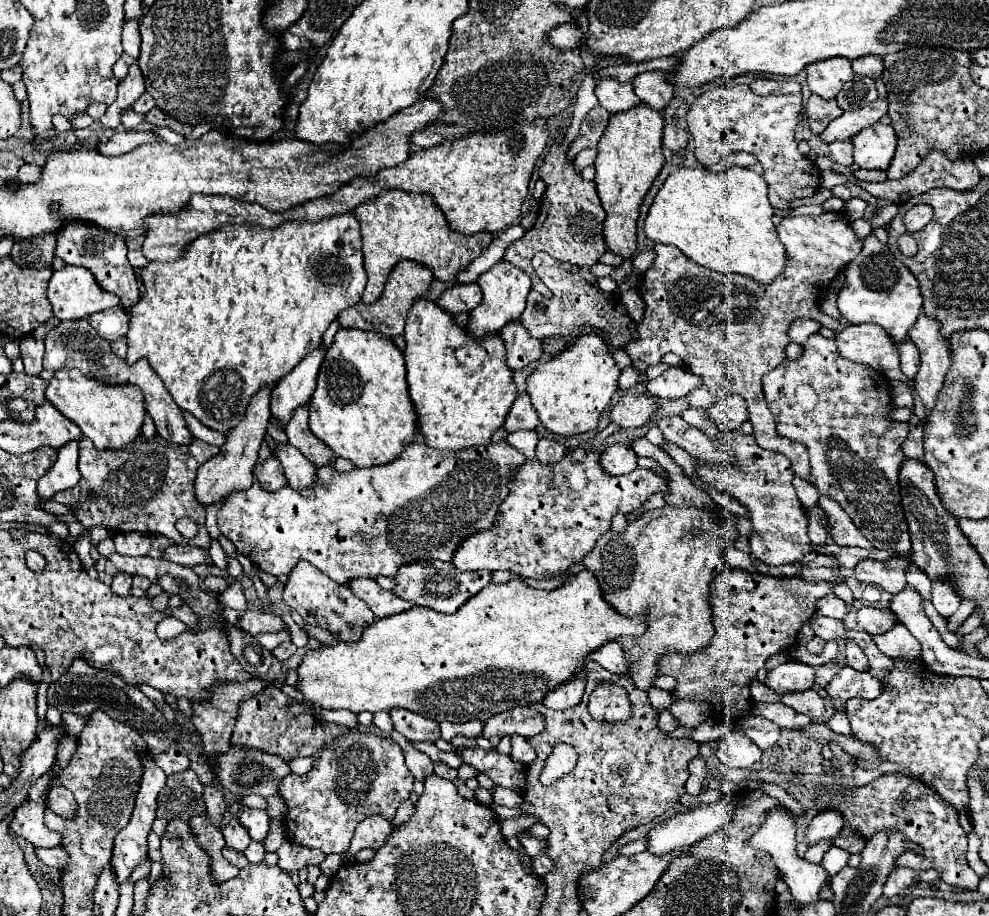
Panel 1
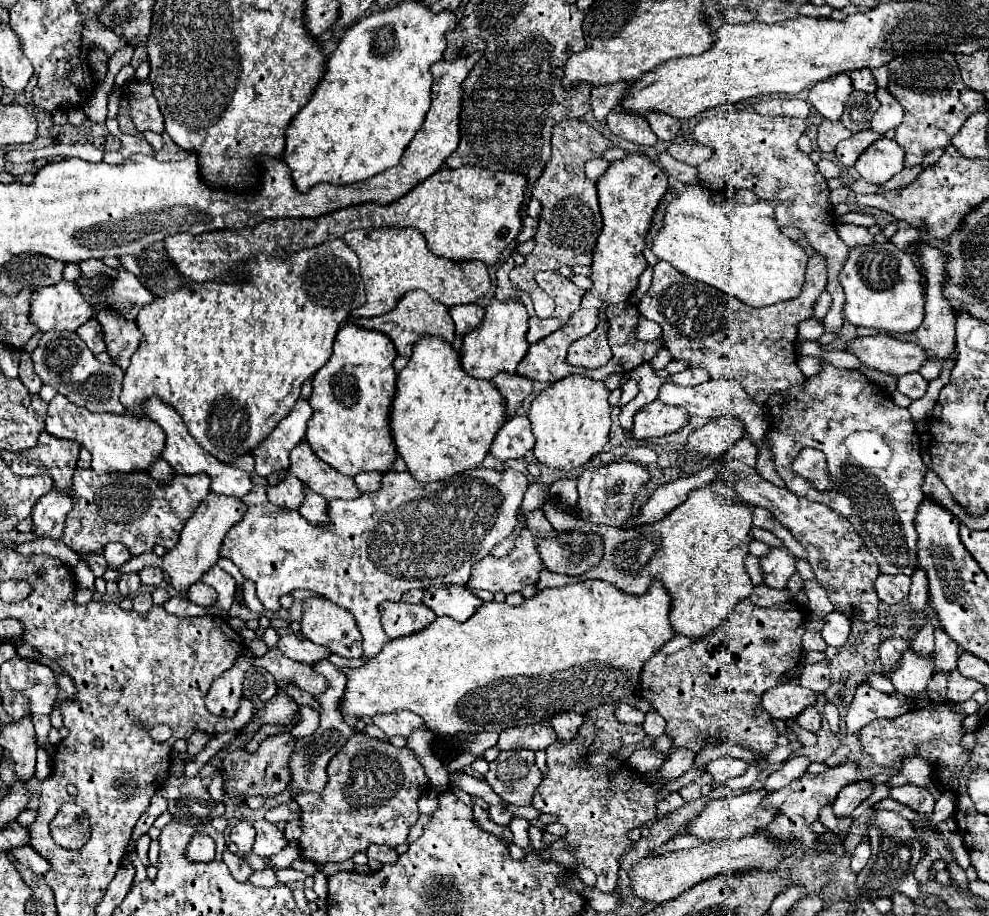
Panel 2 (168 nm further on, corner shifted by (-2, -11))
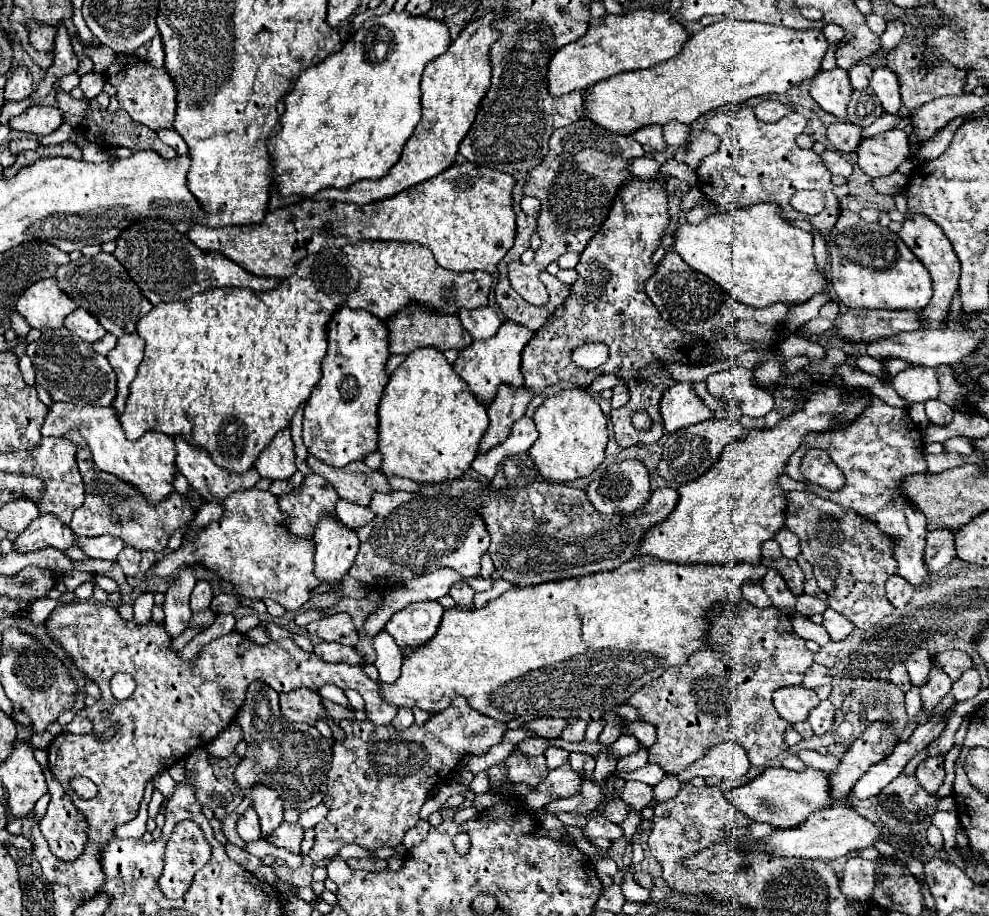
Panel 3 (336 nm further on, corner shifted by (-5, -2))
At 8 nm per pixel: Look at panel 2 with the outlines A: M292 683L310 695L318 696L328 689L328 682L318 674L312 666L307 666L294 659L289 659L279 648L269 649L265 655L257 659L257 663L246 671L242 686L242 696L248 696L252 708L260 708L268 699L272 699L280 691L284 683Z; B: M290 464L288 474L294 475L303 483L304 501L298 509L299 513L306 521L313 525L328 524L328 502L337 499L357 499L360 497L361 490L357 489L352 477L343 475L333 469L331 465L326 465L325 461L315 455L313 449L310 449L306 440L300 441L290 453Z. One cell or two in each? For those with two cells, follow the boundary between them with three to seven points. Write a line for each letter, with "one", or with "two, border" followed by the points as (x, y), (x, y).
A: two, border (256, 663), (272, 675), (279, 687)
B: two, border (303, 483), (316, 492), (328, 501)

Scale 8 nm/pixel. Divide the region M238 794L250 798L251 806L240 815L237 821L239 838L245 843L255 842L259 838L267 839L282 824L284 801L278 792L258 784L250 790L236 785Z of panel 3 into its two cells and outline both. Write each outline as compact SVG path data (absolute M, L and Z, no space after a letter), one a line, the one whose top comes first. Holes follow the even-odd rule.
M262 784L253 786L250 790L243 790L240 785L236 785L236 790L242 797L252 800L251 806L254 807L261 826L261 838L266 840L283 822L284 801L278 792Z
M250 806L240 815L237 821L239 838L245 843L255 842L261 838L261 826L254 807Z

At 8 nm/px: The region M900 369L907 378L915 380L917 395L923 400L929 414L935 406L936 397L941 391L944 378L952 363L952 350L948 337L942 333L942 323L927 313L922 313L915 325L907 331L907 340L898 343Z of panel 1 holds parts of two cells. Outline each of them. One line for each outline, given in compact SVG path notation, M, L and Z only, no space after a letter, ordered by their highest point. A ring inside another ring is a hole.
M922 313L907 331L907 340L919 350L920 365L914 384L929 414L952 363L951 345L942 333L942 323L927 313Z
M911 341L898 343L898 354L900 357L900 369L907 378L914 379L919 371L920 355L915 344Z

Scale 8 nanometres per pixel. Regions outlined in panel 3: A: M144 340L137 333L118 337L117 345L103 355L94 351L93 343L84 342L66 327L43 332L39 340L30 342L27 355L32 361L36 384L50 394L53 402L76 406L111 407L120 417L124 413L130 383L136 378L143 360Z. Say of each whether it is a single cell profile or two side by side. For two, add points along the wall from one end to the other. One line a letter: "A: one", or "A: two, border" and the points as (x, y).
A: two, border (106, 355), (105, 358), (116, 379), (116, 392), (111, 406)

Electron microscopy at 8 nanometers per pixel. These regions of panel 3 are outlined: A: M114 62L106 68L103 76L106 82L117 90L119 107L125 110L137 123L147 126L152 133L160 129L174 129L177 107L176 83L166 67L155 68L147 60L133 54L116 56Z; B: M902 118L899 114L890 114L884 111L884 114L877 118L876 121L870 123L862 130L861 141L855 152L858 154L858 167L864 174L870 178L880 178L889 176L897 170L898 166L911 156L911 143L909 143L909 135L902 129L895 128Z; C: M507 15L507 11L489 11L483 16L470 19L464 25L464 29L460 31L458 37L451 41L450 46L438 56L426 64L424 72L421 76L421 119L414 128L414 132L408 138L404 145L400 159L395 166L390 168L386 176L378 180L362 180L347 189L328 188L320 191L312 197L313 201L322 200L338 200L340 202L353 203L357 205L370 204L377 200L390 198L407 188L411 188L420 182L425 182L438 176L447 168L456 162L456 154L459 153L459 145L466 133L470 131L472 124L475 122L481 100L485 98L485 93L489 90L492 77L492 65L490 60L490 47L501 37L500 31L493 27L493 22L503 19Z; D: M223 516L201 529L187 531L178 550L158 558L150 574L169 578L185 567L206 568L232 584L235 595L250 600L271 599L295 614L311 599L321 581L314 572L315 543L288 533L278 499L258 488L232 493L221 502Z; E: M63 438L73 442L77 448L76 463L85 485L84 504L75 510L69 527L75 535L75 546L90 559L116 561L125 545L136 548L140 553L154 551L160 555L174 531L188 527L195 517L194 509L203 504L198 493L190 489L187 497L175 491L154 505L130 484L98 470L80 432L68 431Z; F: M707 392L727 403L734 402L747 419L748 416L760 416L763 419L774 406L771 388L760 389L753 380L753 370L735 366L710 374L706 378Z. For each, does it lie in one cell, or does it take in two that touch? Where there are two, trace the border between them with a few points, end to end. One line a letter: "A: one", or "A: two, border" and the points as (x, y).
A: one
B: two, border (894, 128), (878, 132), (862, 138)
C: one
D: one
E: two, border (75, 535), (92, 537), (100, 534), (109, 534), (119, 538), (125, 544)
F: one

